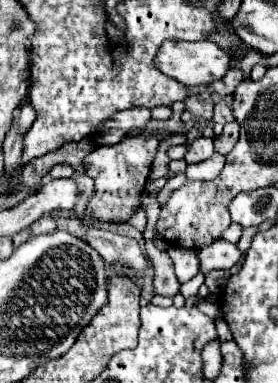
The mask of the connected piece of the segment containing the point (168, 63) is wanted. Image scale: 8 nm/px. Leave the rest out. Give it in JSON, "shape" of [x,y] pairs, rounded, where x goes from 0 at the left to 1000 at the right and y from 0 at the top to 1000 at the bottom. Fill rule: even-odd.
{"shape":[[[597,107],[576,123],[576,138],[561,138],[561,175],[576,175],[583,191],[604,201],[640,206],[647,217],[698,227],[698,222],[755,222],[770,211],[791,211],[813,185],[827,180],[835,144],[777,117],[770,107],[705,107],[705,112],[669,112],[669,107]]]}

